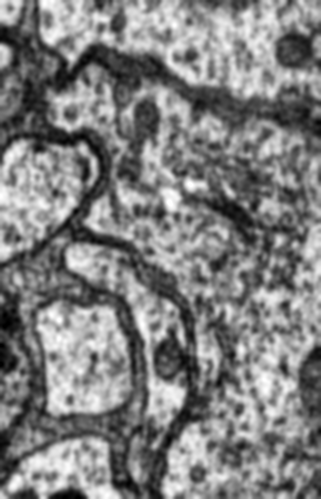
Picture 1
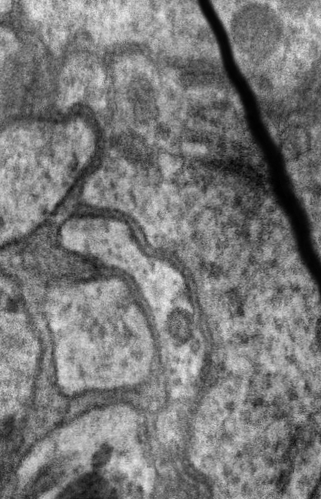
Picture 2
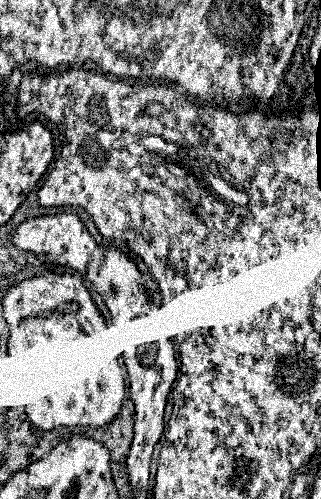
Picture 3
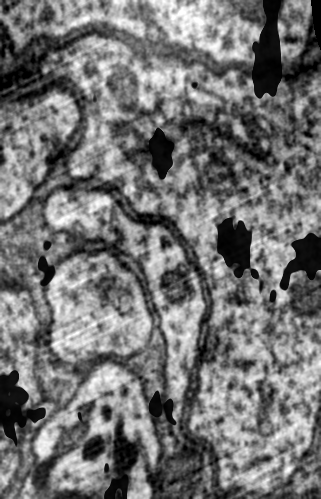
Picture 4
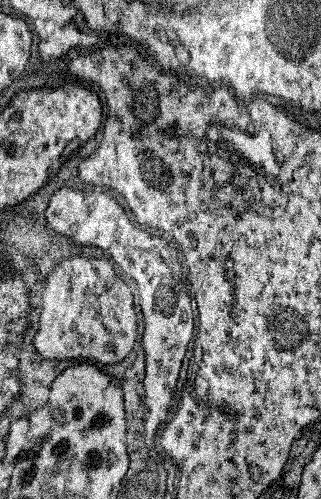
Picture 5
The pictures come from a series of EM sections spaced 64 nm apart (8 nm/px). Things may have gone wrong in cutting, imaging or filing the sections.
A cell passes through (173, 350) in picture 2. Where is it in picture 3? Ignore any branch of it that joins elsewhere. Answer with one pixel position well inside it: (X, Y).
(59, 239)

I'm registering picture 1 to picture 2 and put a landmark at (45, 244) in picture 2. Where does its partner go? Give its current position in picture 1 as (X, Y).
(47, 264)

